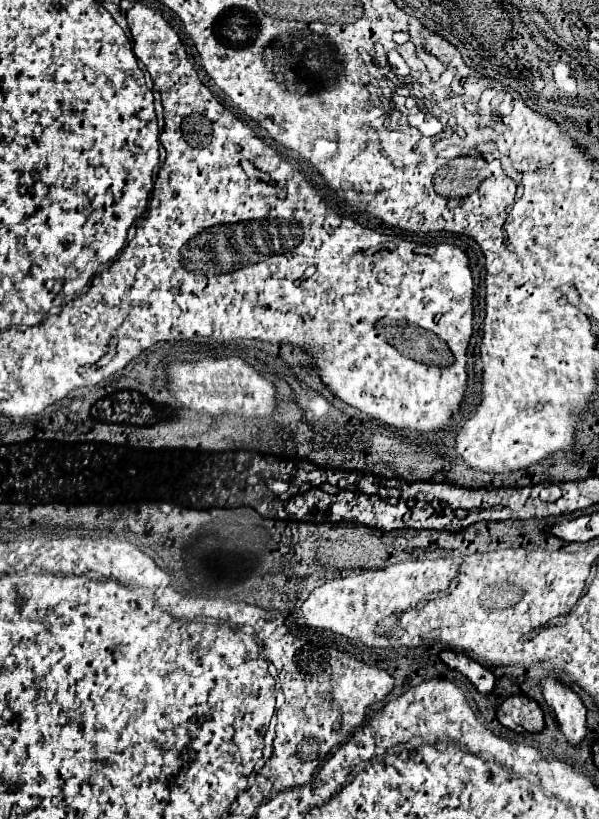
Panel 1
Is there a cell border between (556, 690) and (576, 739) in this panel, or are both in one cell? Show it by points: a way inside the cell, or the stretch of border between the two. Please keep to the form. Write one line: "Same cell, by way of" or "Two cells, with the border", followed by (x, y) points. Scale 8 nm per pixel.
Same cell, by way of (559, 710), (574, 738)

